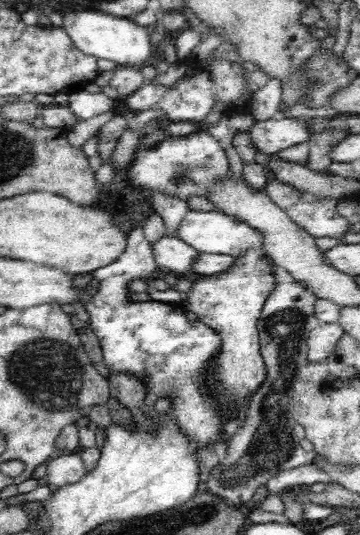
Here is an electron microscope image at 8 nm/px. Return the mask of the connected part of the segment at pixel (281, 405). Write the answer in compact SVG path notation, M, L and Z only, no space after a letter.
M274 266L274 278L276 287L266 298L256 322L266 379L246 398L246 419L236 435L226 443L226 455L220 457L205 481L206 491L221 496L230 506L250 504L258 487L265 485L268 479L282 470L308 465L315 456L313 451L308 453L300 446L300 438L294 434L297 422L294 420L291 387L298 371L309 362L309 331L319 324L314 315L317 298L300 286L282 266Z

